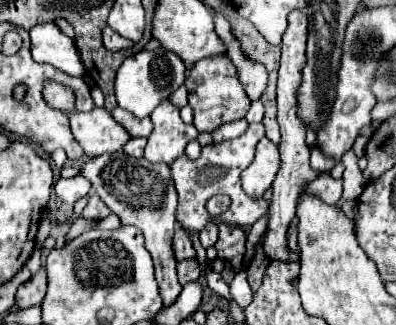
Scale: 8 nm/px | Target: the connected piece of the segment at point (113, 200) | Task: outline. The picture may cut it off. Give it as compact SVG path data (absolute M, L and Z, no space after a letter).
M125 151L115 155L99 155L89 159L81 167L81 175L87 177L93 189L99 193L103 203L121 219L123 225L135 225L143 231L147 251L155 261L155 277L159 283L159 293L163 305L169 307L177 301L181 293L181 283L177 281L175 255L171 249L171 237L175 231L175 209L177 209L177 191L173 187L173 177L169 175L167 163L149 163L147 159L133 159Z

